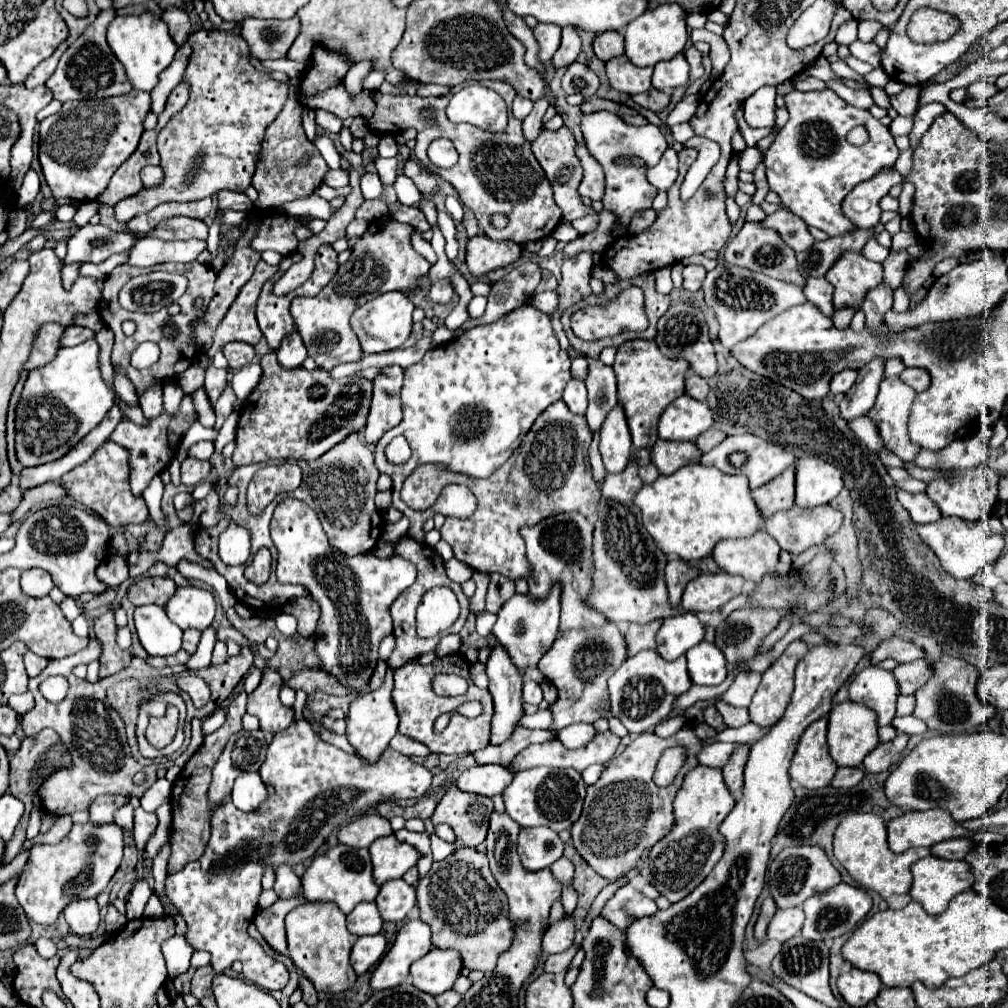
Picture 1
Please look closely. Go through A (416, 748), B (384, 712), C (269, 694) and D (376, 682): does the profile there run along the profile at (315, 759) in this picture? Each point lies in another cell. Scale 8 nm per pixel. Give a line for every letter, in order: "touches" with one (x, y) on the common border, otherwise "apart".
A: touches (399, 751)
B: touches (370, 762)
C: touches (283, 729)
D: apart

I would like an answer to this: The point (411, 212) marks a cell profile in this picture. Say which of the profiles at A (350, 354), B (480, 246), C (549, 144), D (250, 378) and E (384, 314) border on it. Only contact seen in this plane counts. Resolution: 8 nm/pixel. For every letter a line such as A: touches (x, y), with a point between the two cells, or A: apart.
A: touches (398, 220)
B: apart
C: apart
D: apart
E: apart

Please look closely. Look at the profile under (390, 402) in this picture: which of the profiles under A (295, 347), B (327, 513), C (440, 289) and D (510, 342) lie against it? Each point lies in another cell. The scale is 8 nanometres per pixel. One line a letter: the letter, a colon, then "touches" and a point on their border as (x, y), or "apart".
A: apart
B: touches (363, 440)
C: apart
D: touches (401, 408)

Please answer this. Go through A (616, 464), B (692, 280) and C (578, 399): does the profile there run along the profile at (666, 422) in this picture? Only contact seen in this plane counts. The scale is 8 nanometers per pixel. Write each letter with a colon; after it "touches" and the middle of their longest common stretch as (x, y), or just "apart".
A: apart
B: apart
C: apart

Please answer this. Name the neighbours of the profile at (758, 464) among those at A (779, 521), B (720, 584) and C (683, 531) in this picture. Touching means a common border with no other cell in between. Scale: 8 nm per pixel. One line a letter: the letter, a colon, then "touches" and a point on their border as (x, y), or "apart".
A: apart
B: apart
C: touches (728, 473)

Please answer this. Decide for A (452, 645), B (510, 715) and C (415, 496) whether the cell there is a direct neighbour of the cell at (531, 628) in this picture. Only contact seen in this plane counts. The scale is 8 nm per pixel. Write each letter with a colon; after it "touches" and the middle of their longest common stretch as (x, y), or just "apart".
A: apart
B: touches (511, 659)
C: touches (504, 603)

